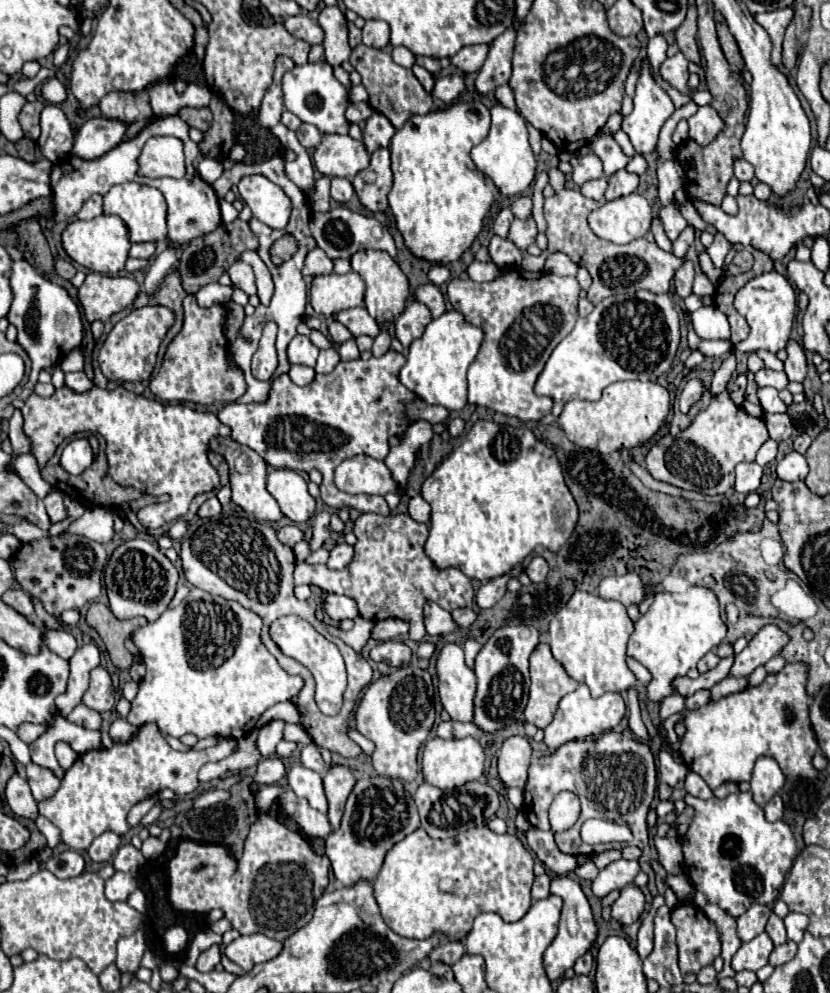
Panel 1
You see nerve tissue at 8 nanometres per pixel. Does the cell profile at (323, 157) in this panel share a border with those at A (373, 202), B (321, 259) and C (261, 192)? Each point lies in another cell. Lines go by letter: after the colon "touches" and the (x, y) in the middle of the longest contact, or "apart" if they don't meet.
A: touches (362, 169)
B: apart
C: apart

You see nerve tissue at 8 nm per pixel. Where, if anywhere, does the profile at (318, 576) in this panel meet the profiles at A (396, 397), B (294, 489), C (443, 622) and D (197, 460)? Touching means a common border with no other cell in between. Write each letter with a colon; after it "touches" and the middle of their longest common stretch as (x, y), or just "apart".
A: touches (376, 513)
B: apart
C: touches (437, 605)
D: apart

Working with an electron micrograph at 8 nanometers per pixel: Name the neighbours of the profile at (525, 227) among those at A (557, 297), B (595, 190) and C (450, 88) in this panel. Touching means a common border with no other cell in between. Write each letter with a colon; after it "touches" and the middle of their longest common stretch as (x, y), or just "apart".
A: apart
B: apart
C: apart

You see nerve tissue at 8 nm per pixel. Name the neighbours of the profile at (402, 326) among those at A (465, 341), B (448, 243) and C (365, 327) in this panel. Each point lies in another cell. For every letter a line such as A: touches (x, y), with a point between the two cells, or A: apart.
A: touches (420, 335)
B: apart
C: apart

